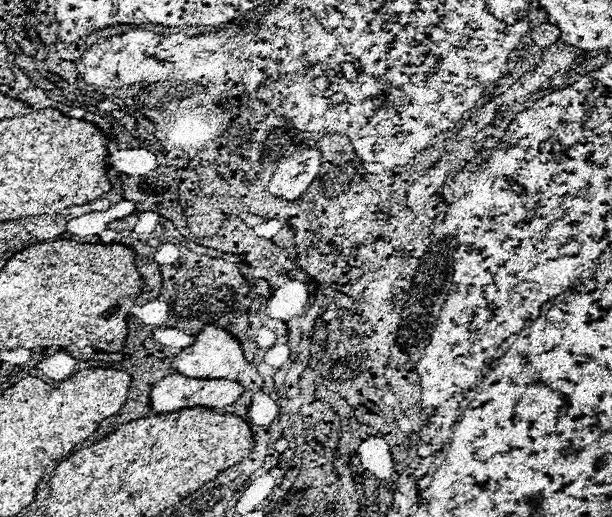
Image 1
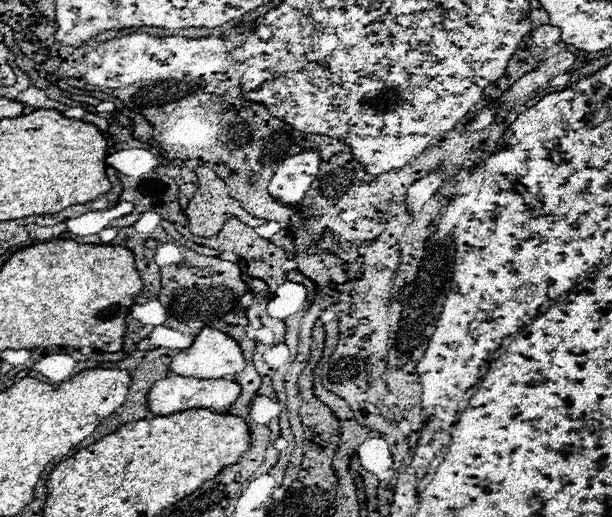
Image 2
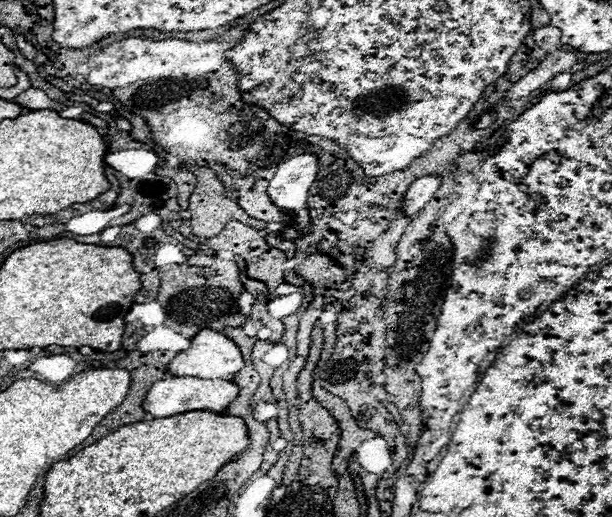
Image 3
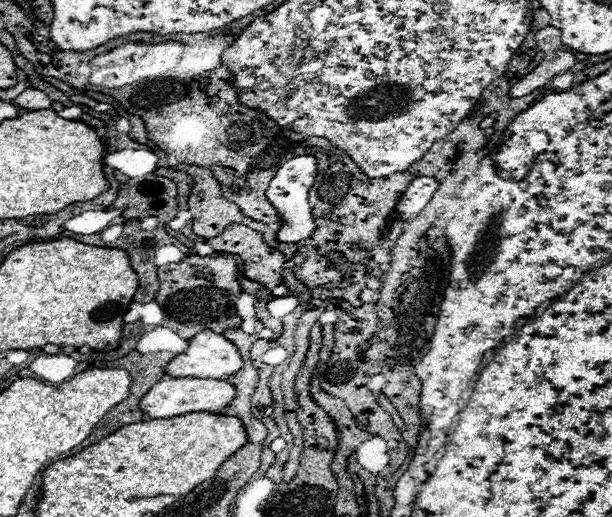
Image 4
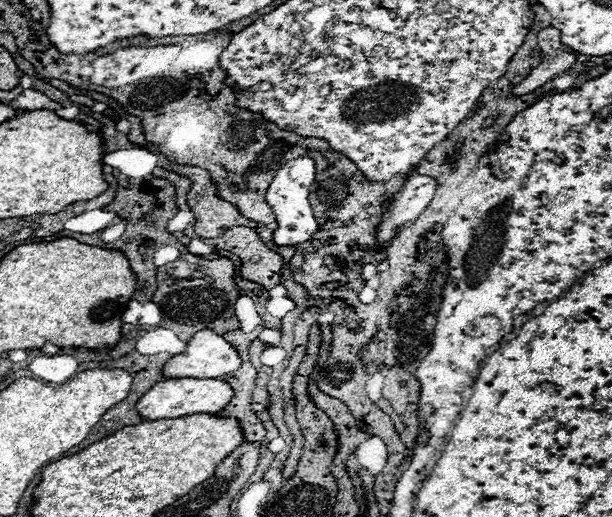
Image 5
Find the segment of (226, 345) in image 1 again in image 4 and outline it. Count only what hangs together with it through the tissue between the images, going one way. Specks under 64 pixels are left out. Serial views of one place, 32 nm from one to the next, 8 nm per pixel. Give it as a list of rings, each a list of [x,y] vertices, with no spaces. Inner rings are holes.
[[[202,330],[190,340],[186,352],[168,362],[166,374],[176,378],[192,376],[228,380],[242,366],[242,356],[230,340],[212,330]]]

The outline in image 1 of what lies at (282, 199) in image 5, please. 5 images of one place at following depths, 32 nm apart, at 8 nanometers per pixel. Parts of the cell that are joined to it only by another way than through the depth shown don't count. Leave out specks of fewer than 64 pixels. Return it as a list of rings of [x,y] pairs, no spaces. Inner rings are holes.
[[[300,148],[274,170],[272,178],[268,180],[268,192],[284,200],[300,198],[310,182],[318,177],[321,163],[319,152]]]

